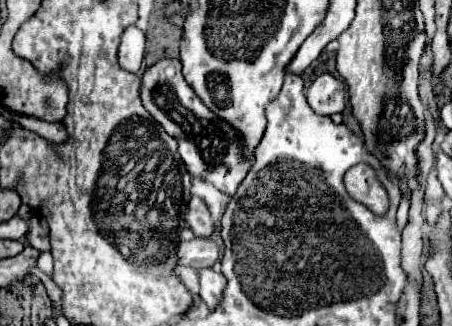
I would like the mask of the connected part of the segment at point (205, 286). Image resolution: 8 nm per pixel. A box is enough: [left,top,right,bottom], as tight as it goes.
[200,267,226,309]

